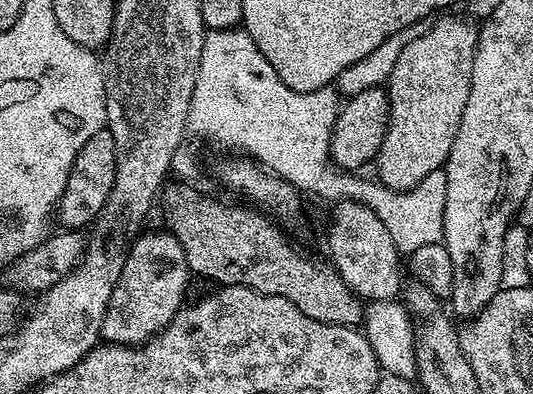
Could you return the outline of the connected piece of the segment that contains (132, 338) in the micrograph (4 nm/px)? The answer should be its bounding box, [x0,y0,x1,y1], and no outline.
[101,229,191,347]

